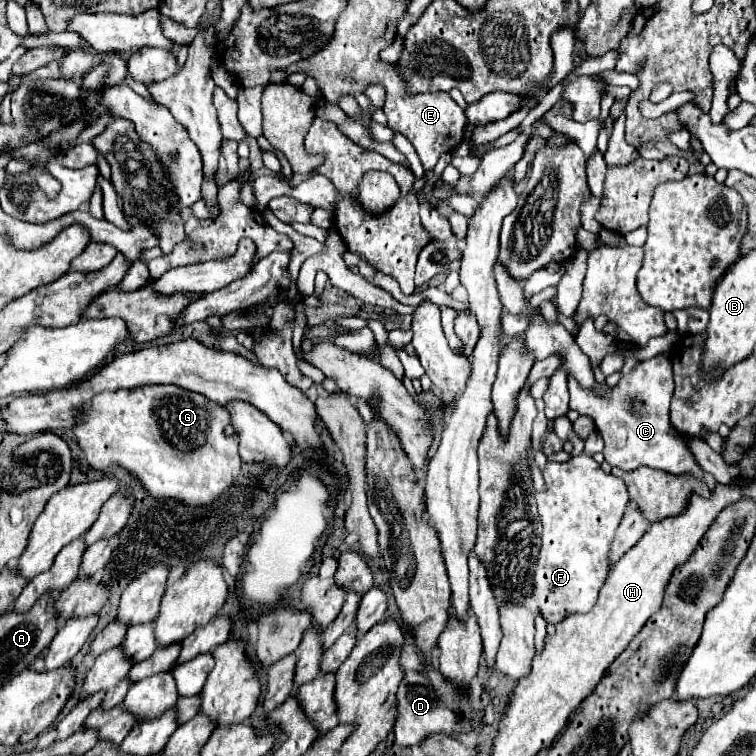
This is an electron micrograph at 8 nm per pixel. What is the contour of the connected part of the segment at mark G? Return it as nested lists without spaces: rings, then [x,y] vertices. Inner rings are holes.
[[[170,384],[98,394],[74,434],[94,470],[106,474],[114,472],[114,468],[122,468],[130,476],[138,478],[146,494],[156,500],[172,498],[192,508],[208,508],[220,498],[220,494],[236,484],[240,474],[242,460],[238,454],[238,434],[226,434],[230,424],[230,412],[220,404],[214,404],[202,394]]]

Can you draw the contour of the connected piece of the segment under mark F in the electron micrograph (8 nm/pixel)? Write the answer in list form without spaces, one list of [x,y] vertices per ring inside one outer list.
[[[598,432],[590,434],[580,456],[572,456],[562,464],[548,462],[544,470],[546,492],[536,492],[544,532],[534,574],[534,598],[538,600],[538,610],[550,624],[558,624],[576,612],[588,612],[612,572],[608,558],[610,546],[630,504],[630,496],[628,486],[620,478],[602,472],[600,464],[592,458],[602,448],[602,436]]]

